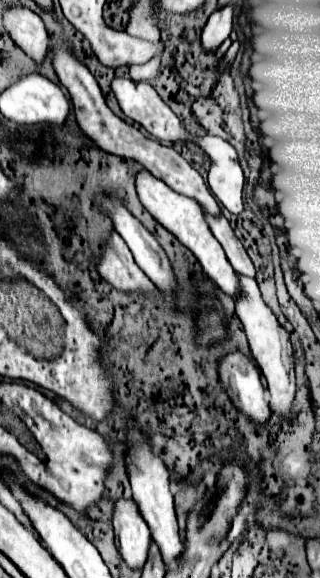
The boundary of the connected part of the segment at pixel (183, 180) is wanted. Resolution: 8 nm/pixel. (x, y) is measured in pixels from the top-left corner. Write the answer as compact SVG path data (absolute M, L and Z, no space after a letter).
M50 35L50 45L48 45L48 53L52 57L52 65L54 65L54 71L60 79L60 83L68 89L70 93L70 99L72 99L72 105L74 105L74 113L76 113L76 121L80 125L80 129L104 151L108 153L114 153L114 155L120 155L120 157L130 157L134 161L138 161L140 165L144 165L154 177L162 179L166 185L170 185L172 189L176 189L178 193L182 195L188 195L192 199L196 199L204 211L212 217L222 217L222 211L220 211L220 205L218 201L214 199L212 191L208 189L208 185L204 183L202 175L198 173L198 169L188 163L180 153L176 153L172 147L164 147L160 145L158 141L154 139L148 139L138 127L134 125L128 125L126 121L122 121L120 117L116 117L104 97L102 97L102 91L94 79L94 75L88 71L88 67L76 57L74 53L74 47L68 39L56 39Z

